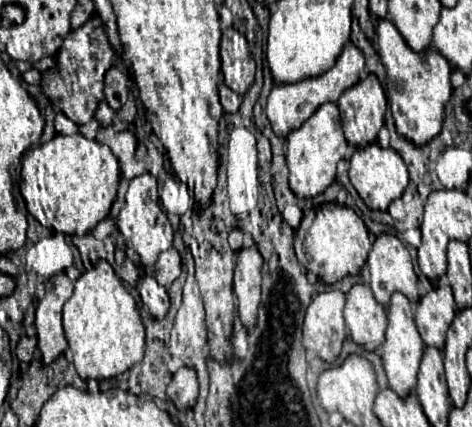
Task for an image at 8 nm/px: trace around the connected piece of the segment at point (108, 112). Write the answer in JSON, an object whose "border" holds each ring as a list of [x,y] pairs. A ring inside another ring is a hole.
{"border":[[[100,102],[98,110],[96,110],[96,120],[98,120],[98,124],[100,124],[100,126],[110,126],[112,118],[114,118],[114,110],[112,110],[106,102]]]}

